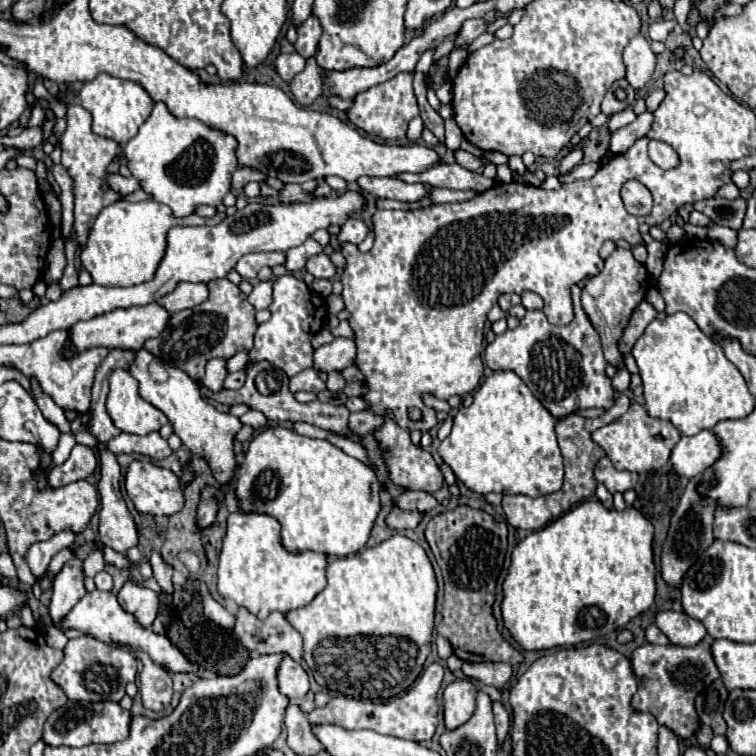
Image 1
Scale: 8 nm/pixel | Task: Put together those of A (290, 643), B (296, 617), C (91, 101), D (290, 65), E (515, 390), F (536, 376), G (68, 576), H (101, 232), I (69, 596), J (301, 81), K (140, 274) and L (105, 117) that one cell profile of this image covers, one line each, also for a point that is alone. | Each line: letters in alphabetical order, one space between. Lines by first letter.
A
B
C L
D
E
F
G I
H K
J

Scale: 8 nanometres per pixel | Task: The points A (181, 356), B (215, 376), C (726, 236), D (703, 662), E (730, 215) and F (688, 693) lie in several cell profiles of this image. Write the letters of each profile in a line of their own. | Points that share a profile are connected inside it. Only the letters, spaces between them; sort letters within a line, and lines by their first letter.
A
B
C
D F
E

